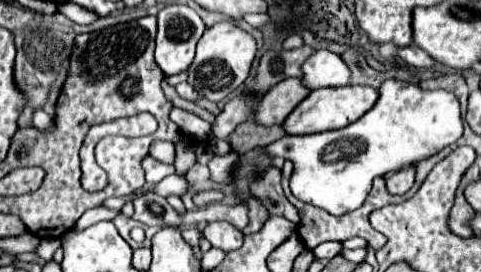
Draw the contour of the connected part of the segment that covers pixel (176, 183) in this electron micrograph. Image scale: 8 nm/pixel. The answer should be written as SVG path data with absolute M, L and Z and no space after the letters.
M170 175L170 177L162 179L158 185L154 185L152 189L146 189L146 191L152 191L152 193L162 195L162 197L168 197L168 191L178 191L178 195L182 195L186 191L186 179L178 177L178 175Z

